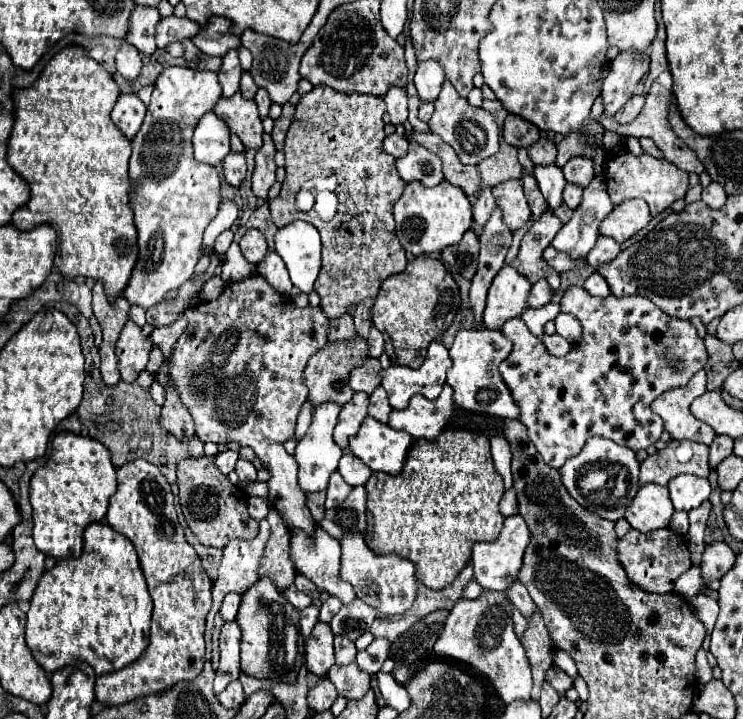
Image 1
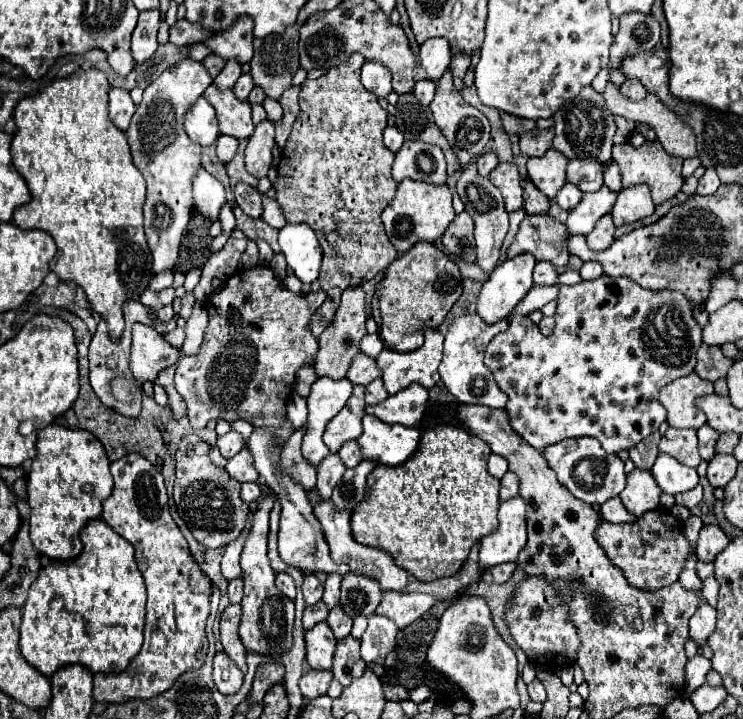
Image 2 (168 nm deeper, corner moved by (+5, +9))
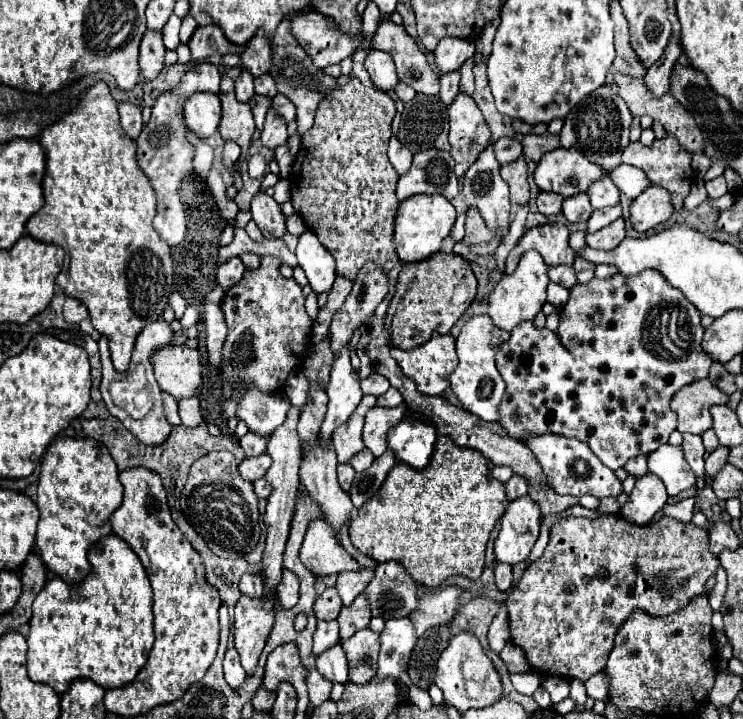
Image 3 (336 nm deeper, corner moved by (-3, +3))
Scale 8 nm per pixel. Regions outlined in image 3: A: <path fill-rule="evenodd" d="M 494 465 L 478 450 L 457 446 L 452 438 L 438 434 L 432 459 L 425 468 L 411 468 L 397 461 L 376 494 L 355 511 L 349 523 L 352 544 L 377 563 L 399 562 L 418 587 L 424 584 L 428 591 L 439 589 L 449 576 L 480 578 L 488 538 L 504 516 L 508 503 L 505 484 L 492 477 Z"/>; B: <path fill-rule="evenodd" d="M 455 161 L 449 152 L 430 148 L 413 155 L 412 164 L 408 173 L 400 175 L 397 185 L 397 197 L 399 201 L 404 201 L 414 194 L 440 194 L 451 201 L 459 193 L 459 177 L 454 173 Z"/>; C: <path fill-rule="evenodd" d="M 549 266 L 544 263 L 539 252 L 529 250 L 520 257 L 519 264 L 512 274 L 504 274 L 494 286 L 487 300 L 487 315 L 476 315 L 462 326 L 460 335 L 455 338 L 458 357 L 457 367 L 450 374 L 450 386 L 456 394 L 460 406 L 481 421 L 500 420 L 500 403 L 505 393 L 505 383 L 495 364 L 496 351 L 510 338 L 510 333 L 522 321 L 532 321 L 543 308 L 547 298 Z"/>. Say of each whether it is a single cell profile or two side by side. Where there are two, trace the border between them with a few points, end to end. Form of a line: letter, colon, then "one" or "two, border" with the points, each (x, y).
A: one
B: one
C: two, border (486, 315), (498, 327), (510, 332)

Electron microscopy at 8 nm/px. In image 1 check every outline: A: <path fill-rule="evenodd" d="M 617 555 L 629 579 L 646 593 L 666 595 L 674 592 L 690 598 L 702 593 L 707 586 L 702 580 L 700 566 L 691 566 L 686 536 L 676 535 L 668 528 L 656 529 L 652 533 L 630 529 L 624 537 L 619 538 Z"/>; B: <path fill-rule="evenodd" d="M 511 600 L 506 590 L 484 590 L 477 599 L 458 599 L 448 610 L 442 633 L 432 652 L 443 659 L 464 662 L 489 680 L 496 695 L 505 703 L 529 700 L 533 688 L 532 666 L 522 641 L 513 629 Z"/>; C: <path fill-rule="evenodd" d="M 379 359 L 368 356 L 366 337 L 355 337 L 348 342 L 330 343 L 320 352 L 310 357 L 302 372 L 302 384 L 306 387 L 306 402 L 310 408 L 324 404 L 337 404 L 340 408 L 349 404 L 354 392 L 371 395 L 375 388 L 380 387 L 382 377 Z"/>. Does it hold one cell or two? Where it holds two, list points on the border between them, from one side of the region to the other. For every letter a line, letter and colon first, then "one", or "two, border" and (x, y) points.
A: two, border (691, 566), (676, 579), (673, 585), (674, 591)
B: one
C: two, border (367, 355), (347, 376), (347, 383), (354, 391)

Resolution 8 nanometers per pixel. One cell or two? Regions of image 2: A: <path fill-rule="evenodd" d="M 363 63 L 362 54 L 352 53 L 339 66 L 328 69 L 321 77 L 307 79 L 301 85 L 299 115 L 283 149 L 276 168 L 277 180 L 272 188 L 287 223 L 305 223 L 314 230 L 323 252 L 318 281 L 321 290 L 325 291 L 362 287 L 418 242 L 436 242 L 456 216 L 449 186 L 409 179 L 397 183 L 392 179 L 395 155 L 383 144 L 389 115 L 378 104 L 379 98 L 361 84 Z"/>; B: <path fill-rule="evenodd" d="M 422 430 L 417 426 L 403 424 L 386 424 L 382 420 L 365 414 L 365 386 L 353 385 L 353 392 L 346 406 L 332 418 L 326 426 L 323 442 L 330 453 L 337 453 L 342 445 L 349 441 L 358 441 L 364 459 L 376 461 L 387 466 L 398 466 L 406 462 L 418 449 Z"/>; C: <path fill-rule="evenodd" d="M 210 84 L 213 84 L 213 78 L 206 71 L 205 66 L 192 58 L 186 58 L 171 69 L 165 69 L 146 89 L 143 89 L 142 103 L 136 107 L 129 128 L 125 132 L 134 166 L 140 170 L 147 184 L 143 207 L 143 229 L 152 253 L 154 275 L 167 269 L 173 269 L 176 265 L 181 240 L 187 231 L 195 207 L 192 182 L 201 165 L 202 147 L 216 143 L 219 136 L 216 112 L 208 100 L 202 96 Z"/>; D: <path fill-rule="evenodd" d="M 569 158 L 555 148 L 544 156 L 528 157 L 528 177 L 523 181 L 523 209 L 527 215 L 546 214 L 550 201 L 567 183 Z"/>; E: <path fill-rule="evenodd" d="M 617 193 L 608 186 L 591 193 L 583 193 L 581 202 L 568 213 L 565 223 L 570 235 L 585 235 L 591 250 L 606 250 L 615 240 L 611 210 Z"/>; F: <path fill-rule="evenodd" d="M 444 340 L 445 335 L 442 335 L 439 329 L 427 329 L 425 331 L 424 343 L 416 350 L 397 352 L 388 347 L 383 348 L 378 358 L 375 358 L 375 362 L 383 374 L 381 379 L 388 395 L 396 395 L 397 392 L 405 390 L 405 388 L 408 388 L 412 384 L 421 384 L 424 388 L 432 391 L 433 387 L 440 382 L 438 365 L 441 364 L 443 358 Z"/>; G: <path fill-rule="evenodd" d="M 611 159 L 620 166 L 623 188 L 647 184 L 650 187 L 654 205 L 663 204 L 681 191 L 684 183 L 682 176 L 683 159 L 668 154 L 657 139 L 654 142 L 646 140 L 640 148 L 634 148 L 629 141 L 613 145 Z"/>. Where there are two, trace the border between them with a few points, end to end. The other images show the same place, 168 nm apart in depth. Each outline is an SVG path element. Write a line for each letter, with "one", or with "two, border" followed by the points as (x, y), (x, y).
A: two, border (397, 183), (393, 198), (381, 212), (380, 219), (389, 242), (400, 253)
B: two, border (365, 414), (362, 417), (362, 432), (358, 440)
C: two, border (201, 96), (195, 100), (183, 116), (184, 131), (201, 147)
D: two, border (527, 179), (539, 189), (550, 200)
E: two, border (610, 213), (606, 213), (584, 234)
F: one
G: one

